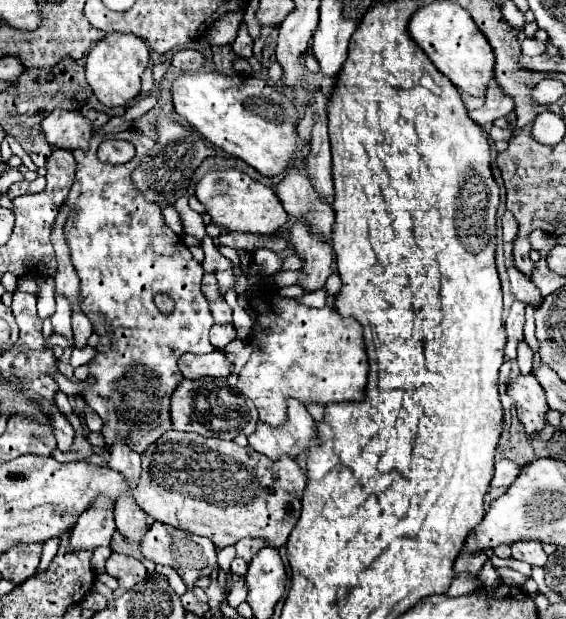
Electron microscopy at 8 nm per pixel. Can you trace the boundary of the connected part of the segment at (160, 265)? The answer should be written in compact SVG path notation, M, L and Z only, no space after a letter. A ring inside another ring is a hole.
M120 132L120 134L114 134L114 136L94 136L94 138L90 140L90 150L74 150L72 154L74 154L74 160L76 160L76 180L74 180L74 186L72 186L72 190L70 190L70 194L68 194L68 198L66 198L66 206L70 208L70 212L68 212L68 220L66 220L66 226L64 226L64 234L66 234L66 240L68 240L72 264L74 264L76 272L78 272L78 276L80 276L80 294L82 294L82 298L84 298L82 308L84 308L86 316L90 318L90 322L92 322L92 326L94 326L94 332L100 334L100 342L98 342L98 346L96 346L96 356L94 356L94 360L90 362L90 374L96 378L96 384L94 384L92 388L88 388L82 396L90 394L92 398L100 398L100 400L84 400L84 402L86 402L86 404L102 418L102 422L104 422L102 436L106 438L106 448L108 448L112 442L116 442L116 440L124 440L124 442L128 442L128 446L134 448L136 452L144 452L144 450L146 450L152 442L156 442L166 430L172 428L172 422L170 422L170 416L168 416L170 396L172 396L172 392L174 392L174 386L178 386L178 382L182 380L182 372L178 370L178 358L180 358L182 354L186 354L186 352L192 352L192 354L208 354L208 352L214 350L214 346L212 346L210 340L208 340L208 330L212 328L214 318L212 318L212 314L210 314L208 300L206 300L206 296L204 296L202 290L200 290L204 270L202 270L202 266L192 258L190 250L182 244L180 236L176 236L176 234L166 226L166 222L164 222L164 218L162 218L162 208L158 208L158 204L146 202L144 194L142 194L138 188L132 186L130 172L136 170L140 158L146 156L146 152L150 150L150 146L154 146L154 140L148 138L148 136L138 136L136 132ZM108 138L130 140L130 142L136 146L136 156L134 156L130 162L122 164L122 166L102 164L102 162L96 158L96 150L98 150L98 146L100 146L104 140L108 140ZM156 294L166 294L166 296L170 296L170 298L174 300L174 312L162 314L162 312L156 308L156 304L154 304L154 296L156 296ZM102 398L108 398L110 404L104 404Z

